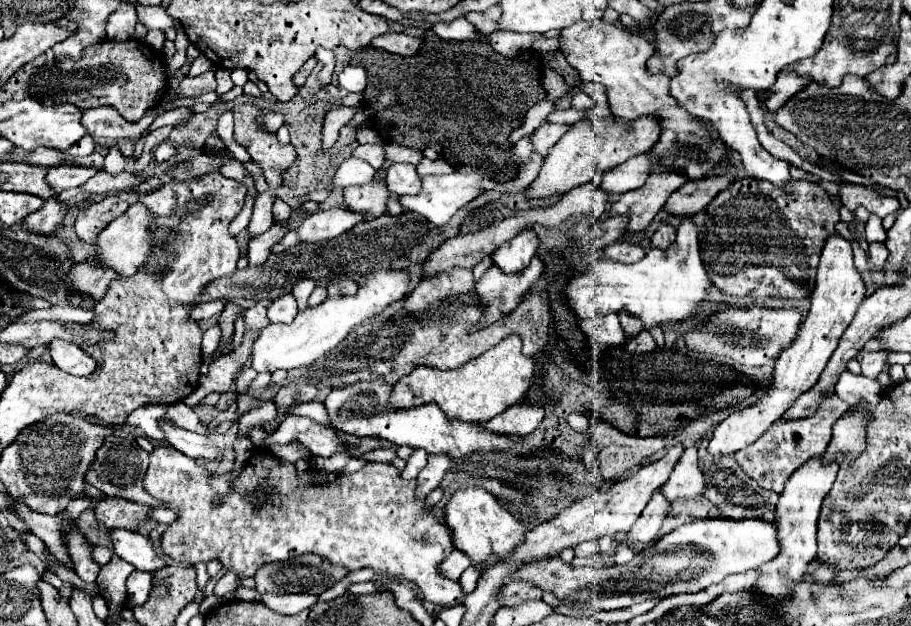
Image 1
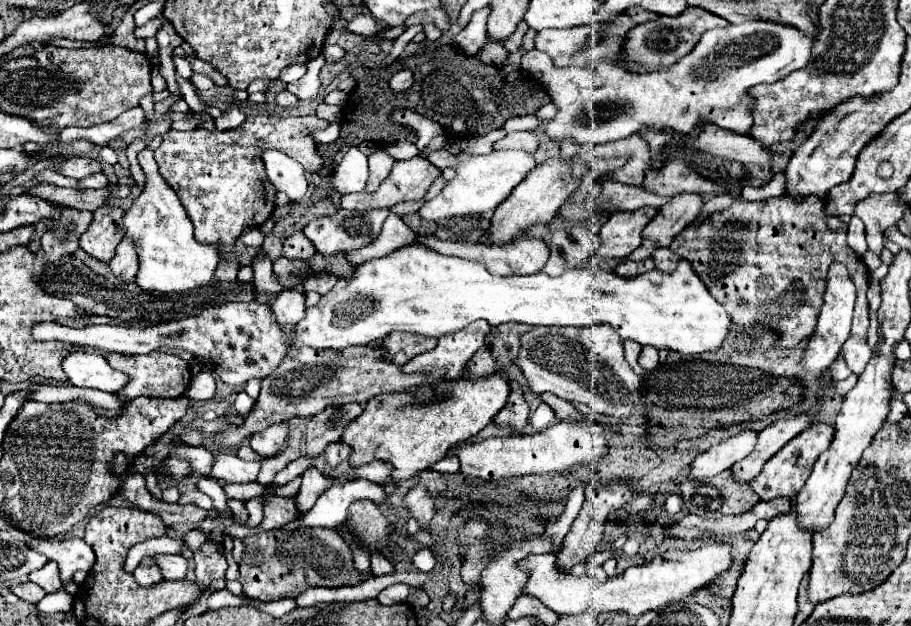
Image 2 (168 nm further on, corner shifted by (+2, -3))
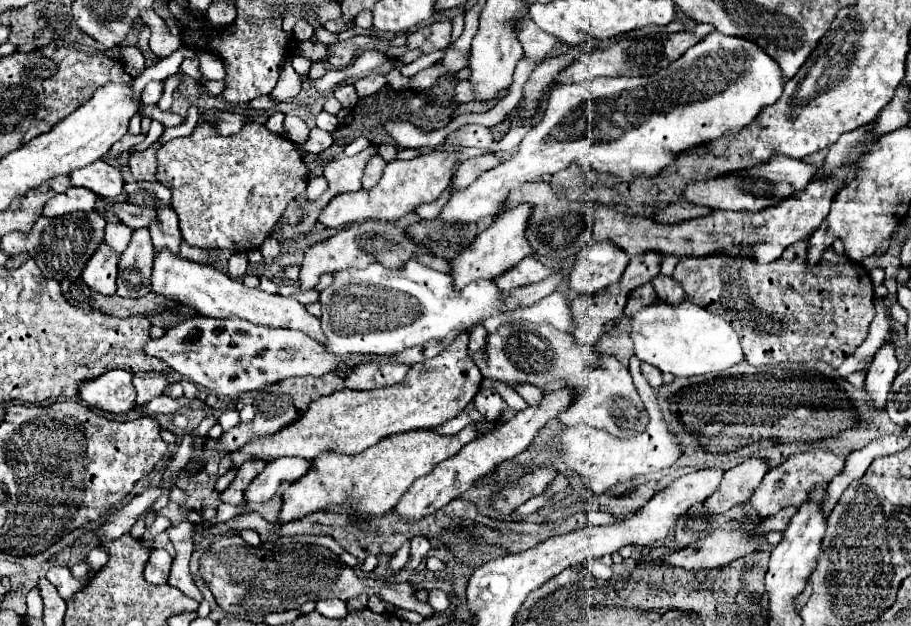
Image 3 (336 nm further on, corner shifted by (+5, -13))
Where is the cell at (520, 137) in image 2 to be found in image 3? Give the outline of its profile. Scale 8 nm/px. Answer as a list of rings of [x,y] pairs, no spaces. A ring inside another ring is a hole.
[[[484,154],[484,156],[464,160],[456,172],[454,190],[462,190],[462,188],[470,186],[470,182],[474,182],[482,172],[486,172],[498,164],[500,164],[500,154]]]

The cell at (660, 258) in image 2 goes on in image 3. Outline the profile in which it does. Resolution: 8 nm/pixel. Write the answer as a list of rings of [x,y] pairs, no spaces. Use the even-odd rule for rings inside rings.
[[[658,274],[654,280],[652,280],[652,286],[658,294],[660,300],[668,302],[668,304],[676,304],[680,300],[684,300],[684,290],[678,282],[674,282],[672,276],[664,276],[664,274]]]

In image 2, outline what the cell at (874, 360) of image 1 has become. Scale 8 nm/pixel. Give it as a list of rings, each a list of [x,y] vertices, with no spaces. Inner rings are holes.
[[[779,196],[779,198],[767,198],[763,202],[745,202],[741,198],[735,198],[731,208],[713,214],[695,228],[693,226],[685,228],[671,242],[669,248],[683,260],[689,260],[691,268],[697,272],[701,282],[727,308],[729,316],[737,326],[747,328],[759,324],[773,330],[777,334],[777,342],[773,346],[777,348],[797,348],[801,340],[813,334],[817,316],[821,312],[821,296],[825,294],[825,276],[829,264],[833,264],[833,260],[839,260],[841,264],[847,266],[849,276],[857,288],[853,330],[849,340],[841,348],[841,356],[845,358],[851,372],[861,374],[873,356],[873,350],[865,342],[865,334],[869,328],[869,304],[865,296],[869,288],[869,268],[865,266],[861,256],[855,254],[855,250],[851,250],[845,236],[847,236],[847,224],[841,218],[825,216],[823,200],[817,196],[809,196],[805,200]]]

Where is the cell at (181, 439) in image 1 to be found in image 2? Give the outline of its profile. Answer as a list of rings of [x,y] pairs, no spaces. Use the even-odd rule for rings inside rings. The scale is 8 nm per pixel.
[[[217,452],[211,476],[217,478],[217,480],[223,480],[223,482],[245,484],[245,482],[255,482],[259,470],[261,470],[259,462],[245,462],[237,456]]]

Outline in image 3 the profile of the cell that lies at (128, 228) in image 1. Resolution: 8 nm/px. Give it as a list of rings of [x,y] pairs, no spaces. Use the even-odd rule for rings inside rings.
[[[168,248],[154,252],[150,290],[168,300],[186,304],[204,316],[214,316],[214,318],[232,318],[234,316],[234,318],[250,320],[254,324],[300,330],[300,332],[308,334],[310,338],[324,342],[324,334],[320,330],[320,320],[314,318],[312,314],[308,314],[308,310],[294,298],[266,294],[260,288],[246,288],[240,280],[230,278],[228,274],[216,270],[214,266],[182,258],[180,254],[170,252]]]

